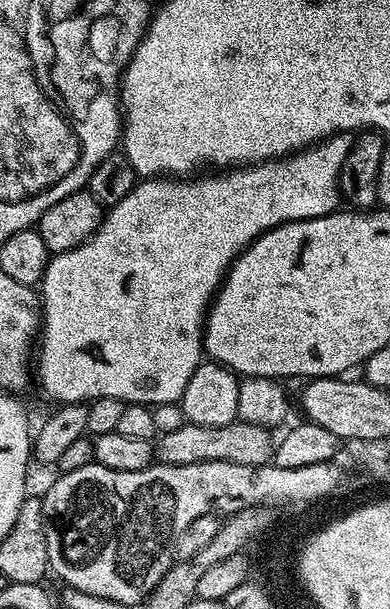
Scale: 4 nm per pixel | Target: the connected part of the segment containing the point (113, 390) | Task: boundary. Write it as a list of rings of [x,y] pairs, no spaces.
[[[336,134],[283,159],[276,158],[254,166],[235,166],[218,174],[203,174],[207,176],[200,175],[186,182],[176,182],[171,178],[140,179],[128,196],[121,198],[121,202],[117,202],[112,208],[106,209],[98,230],[84,244],[68,252],[52,255],[48,259],[41,281],[41,339],[37,344],[37,384],[39,380],[40,386],[59,404],[82,404],[97,398],[117,398],[124,404],[148,406],[182,401],[185,386],[189,378],[193,378],[193,370],[197,370],[197,366],[204,359],[203,326],[207,309],[215,299],[215,293],[219,291],[227,269],[262,232],[294,220],[312,220],[336,211],[341,204],[339,171],[350,149],[351,140],[346,135]]]

